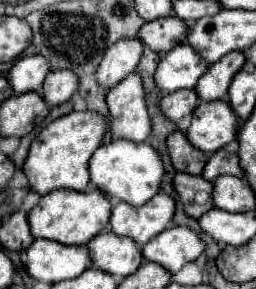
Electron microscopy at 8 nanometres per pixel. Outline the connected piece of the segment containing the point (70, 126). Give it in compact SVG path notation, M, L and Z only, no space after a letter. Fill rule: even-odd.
M70 112L48 126L44 126L32 140L28 158L22 166L24 176L28 178L28 188L38 196L44 196L56 188L84 192L90 184L88 160L92 152L100 146L100 140L106 132L106 122L100 114L94 112Z

